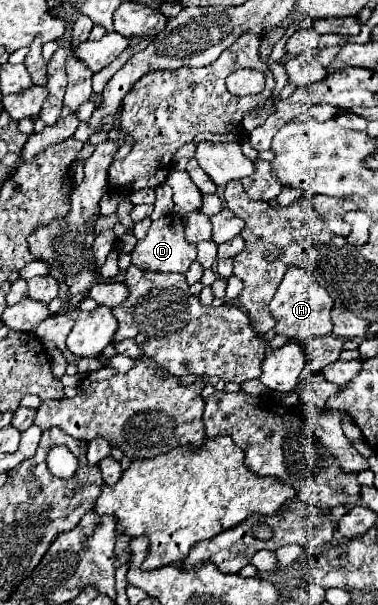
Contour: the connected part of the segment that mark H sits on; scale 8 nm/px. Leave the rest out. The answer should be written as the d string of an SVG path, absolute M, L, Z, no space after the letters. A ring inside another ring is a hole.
M289 268L269 302L269 312L275 316L275 332L289 336L289 338L299 338L303 342L313 340L317 336L325 336L333 330L331 322L331 306L333 300L327 294L327 290L315 280L315 276L305 270L305 268Z

